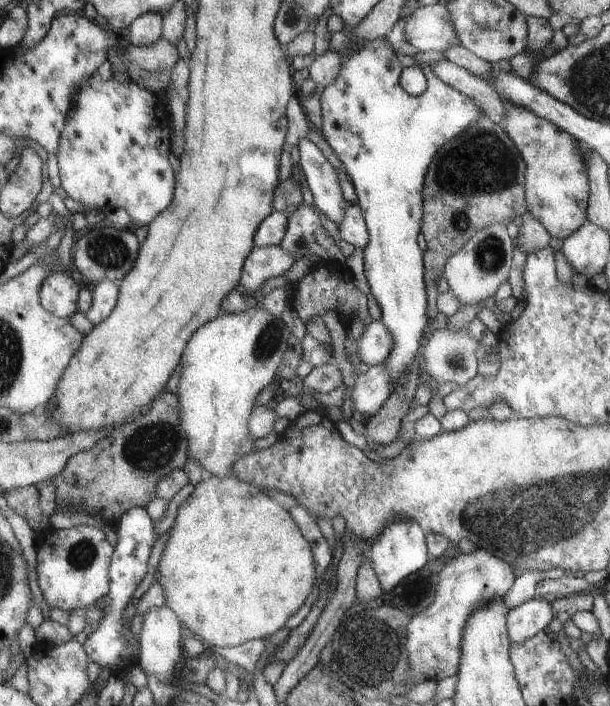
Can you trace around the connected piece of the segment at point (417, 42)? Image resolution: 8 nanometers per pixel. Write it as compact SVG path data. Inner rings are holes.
M442 2L418 7L406 20L406 38L419 51L444 52L461 45L453 16Z

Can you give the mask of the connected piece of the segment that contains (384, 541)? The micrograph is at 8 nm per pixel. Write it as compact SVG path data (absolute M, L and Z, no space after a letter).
M402 519L390 523L375 539L373 548L370 550L370 559L373 562L381 589L384 593L390 592L398 586L403 578L422 568L429 559L428 537L426 532L416 521Z

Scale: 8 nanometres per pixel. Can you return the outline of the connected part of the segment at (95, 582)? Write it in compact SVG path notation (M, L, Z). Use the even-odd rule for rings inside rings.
M78 526L70 529L52 529L39 532L36 574L43 598L52 609L71 613L76 608L99 604L110 592L110 568L114 547L110 545L103 529Z

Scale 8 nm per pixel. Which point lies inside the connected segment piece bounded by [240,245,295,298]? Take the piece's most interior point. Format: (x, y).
(267, 262)

